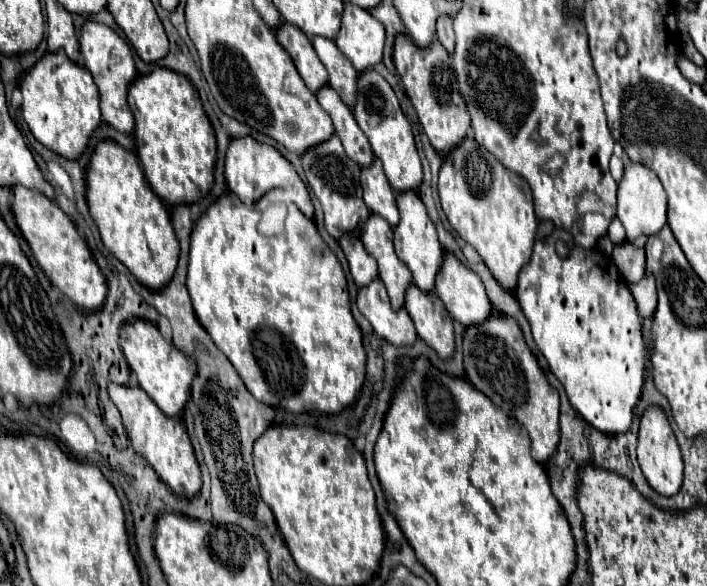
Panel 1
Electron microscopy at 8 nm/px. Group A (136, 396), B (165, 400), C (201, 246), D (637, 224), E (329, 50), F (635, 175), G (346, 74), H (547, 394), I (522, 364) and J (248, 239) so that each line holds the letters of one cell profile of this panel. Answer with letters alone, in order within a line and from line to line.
A
B
C J
D F
E G
H I

